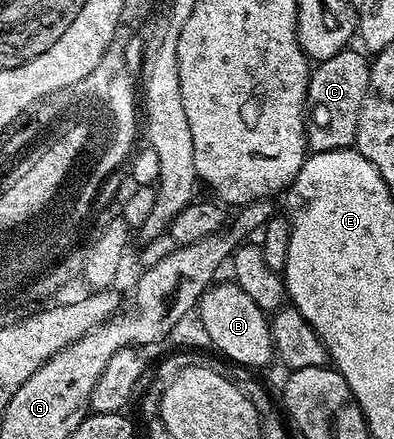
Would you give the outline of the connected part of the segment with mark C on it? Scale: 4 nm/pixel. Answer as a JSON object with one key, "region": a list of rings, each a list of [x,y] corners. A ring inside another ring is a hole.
{"region":[[[348,48],[337,52],[337,56],[329,56],[329,60],[318,63],[312,69],[305,111],[308,151],[320,154],[330,150],[346,150],[355,145],[357,124],[361,120],[371,71],[368,55],[356,50]]]}

